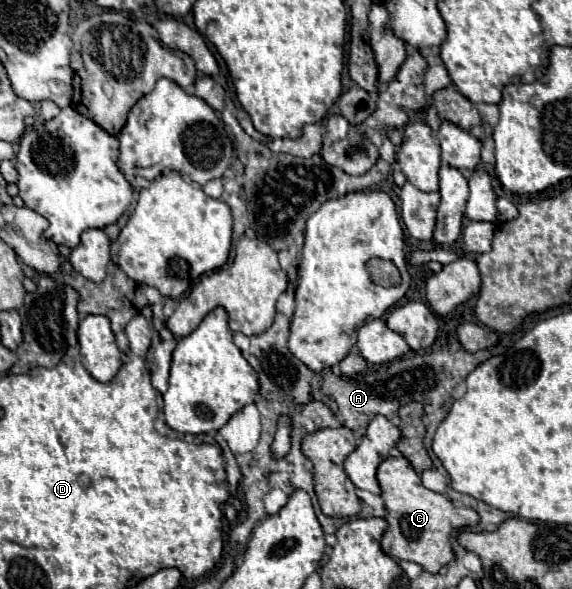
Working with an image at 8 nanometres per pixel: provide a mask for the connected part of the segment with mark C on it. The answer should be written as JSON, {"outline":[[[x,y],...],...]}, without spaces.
{"outline":[[[388,457],[378,467],[378,483],[388,511],[388,529],[382,537],[382,549],[394,559],[414,561],[428,573],[438,573],[444,565],[454,561],[450,535],[460,527],[472,527],[480,515],[470,507],[454,507],[452,501],[440,493],[426,489],[404,457]]]}

